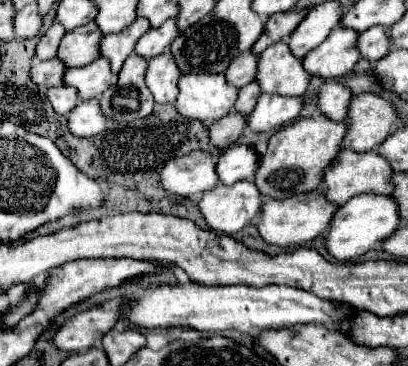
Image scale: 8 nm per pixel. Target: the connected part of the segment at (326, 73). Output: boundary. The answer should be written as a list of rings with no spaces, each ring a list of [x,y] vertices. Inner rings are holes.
[[[344,27],[332,29],[332,33],[312,51],[302,57],[304,71],[322,79],[336,79],[352,71],[356,55],[356,31],[344,31]]]

